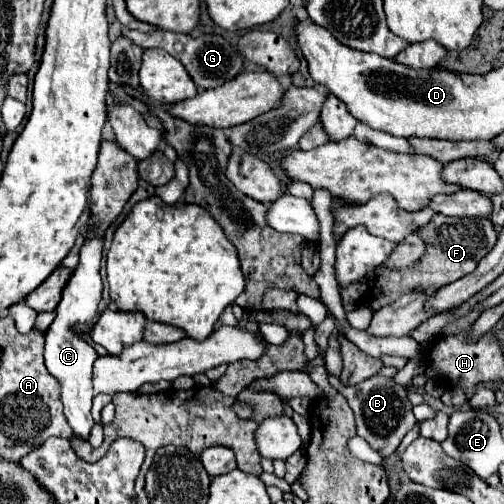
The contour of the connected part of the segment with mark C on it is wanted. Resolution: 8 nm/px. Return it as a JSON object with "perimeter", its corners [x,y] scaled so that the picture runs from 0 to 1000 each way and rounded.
{"perimeter":[[[185,458],[185,466],[161,486],[157,526],[145,550],[137,554],[133,569],[125,573],[125,593],[113,609],[113,629],[89,661],[89,724],[97,740],[121,760],[121,796],[129,804],[129,827],[145,851],[145,867],[161,875],[177,871],[177,859],[188,843],[181,827],[181,792],[185,792],[181,736],[196,704],[177,681],[169,681],[157,669],[153,653],[165,653],[173,637],[181,637],[192,625],[192,605],[200,597],[200,573],[204,573],[200,546],[196,546],[200,494],[204,494],[204,474]]]}

